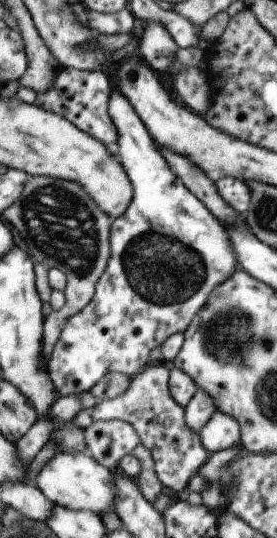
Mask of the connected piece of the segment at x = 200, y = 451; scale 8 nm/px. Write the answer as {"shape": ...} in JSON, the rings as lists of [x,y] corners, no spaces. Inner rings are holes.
{"shape":[[[151,363],[146,367],[142,374],[137,374],[129,381],[128,388],[117,397],[110,400],[100,400],[92,409],[90,418],[92,422],[97,420],[121,420],[128,423],[137,434],[139,443],[148,449],[150,453],[153,469],[159,483],[172,490],[172,497],[182,491],[188,484],[188,481],[198,472],[198,469],[209,459],[209,454],[202,448],[197,432],[191,431],[186,426],[183,419],[183,409],[171,400],[167,382],[169,371],[164,365]]]}

